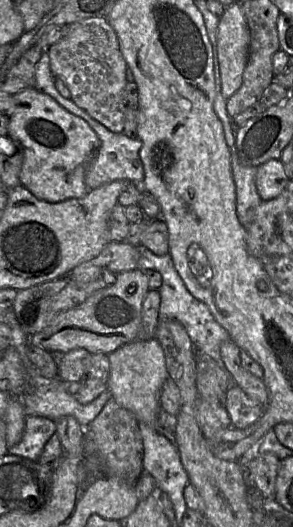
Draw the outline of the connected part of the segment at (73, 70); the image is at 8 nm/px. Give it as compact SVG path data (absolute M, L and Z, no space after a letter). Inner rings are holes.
M107 17L85 18L70 24L68 34L47 48L51 71L68 87L70 99L114 133L121 133L128 109L124 99L127 64Z

